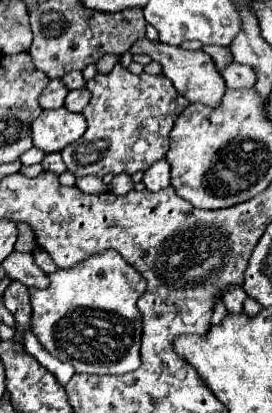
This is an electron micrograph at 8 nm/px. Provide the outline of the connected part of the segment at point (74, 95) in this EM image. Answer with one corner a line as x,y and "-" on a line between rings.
75,89
75,91
69,91
67,99
65,99
65,107
69,111
77,111
81,113
83,107
87,107
89,103
89,89

